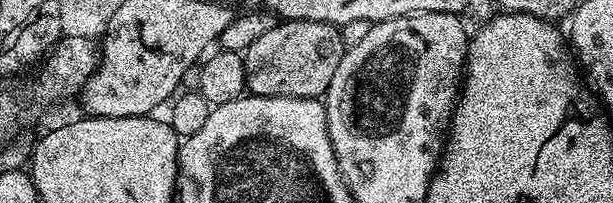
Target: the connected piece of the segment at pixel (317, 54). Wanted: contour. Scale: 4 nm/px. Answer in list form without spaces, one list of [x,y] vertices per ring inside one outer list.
[[[283,20],[277,21],[269,30],[262,32],[262,36],[258,36],[258,40],[254,40],[254,44],[250,44],[248,50],[243,51],[244,67],[248,73],[248,85],[247,89],[251,93],[258,96],[286,96],[287,98],[320,98],[327,95],[330,88],[330,80],[334,80],[334,72],[338,72],[338,64],[342,60],[346,49],[346,41],[342,35],[341,27],[331,26],[330,24],[322,24],[321,22],[315,22],[314,20],[294,20],[293,22],[285,22]]]

